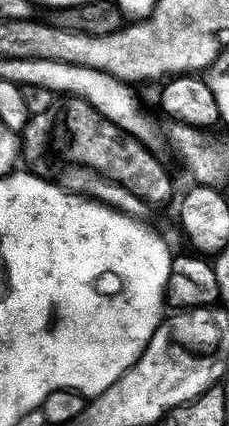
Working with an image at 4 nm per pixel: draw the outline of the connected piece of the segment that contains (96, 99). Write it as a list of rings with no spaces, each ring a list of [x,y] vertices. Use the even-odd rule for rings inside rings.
[[[41,58],[41,65],[27,67],[25,77],[29,79],[28,88],[43,89],[51,93],[65,93],[64,96],[81,98],[93,105],[110,123],[117,125],[127,135],[141,141],[147,148],[156,153],[167,145],[167,135],[160,121],[151,115],[147,115],[130,84],[123,83],[111,74],[101,73],[99,70],[84,68],[75,64],[65,64]]]

